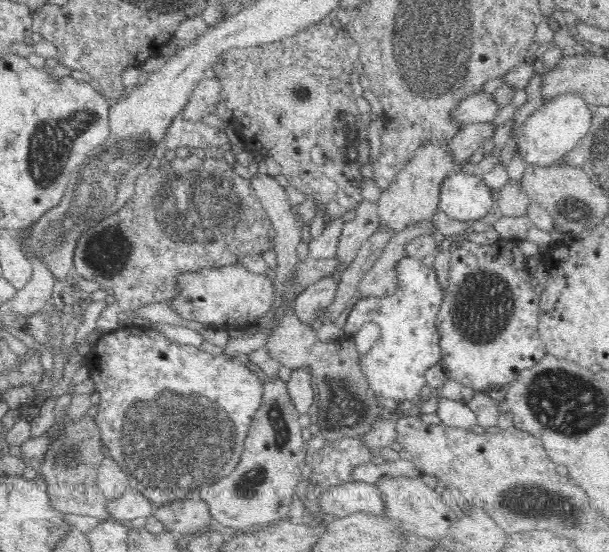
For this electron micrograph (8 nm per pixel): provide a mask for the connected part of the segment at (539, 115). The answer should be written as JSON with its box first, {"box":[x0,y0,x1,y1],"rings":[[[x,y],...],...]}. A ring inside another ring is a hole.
{"box":[517,93,593,164],"rings":[[[570,93],[556,96],[544,103],[525,120],[517,134],[517,152],[529,164],[553,164],[563,158],[592,128],[593,110],[580,94]]]}

